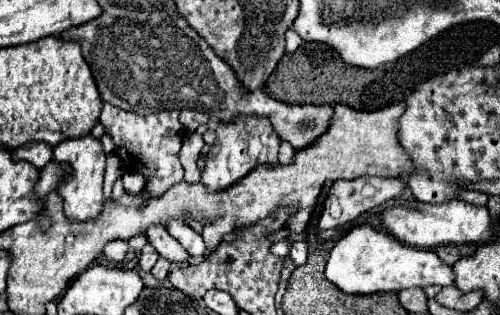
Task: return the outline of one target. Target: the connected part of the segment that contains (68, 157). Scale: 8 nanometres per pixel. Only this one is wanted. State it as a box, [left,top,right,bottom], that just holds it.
[54,133,106,221]

